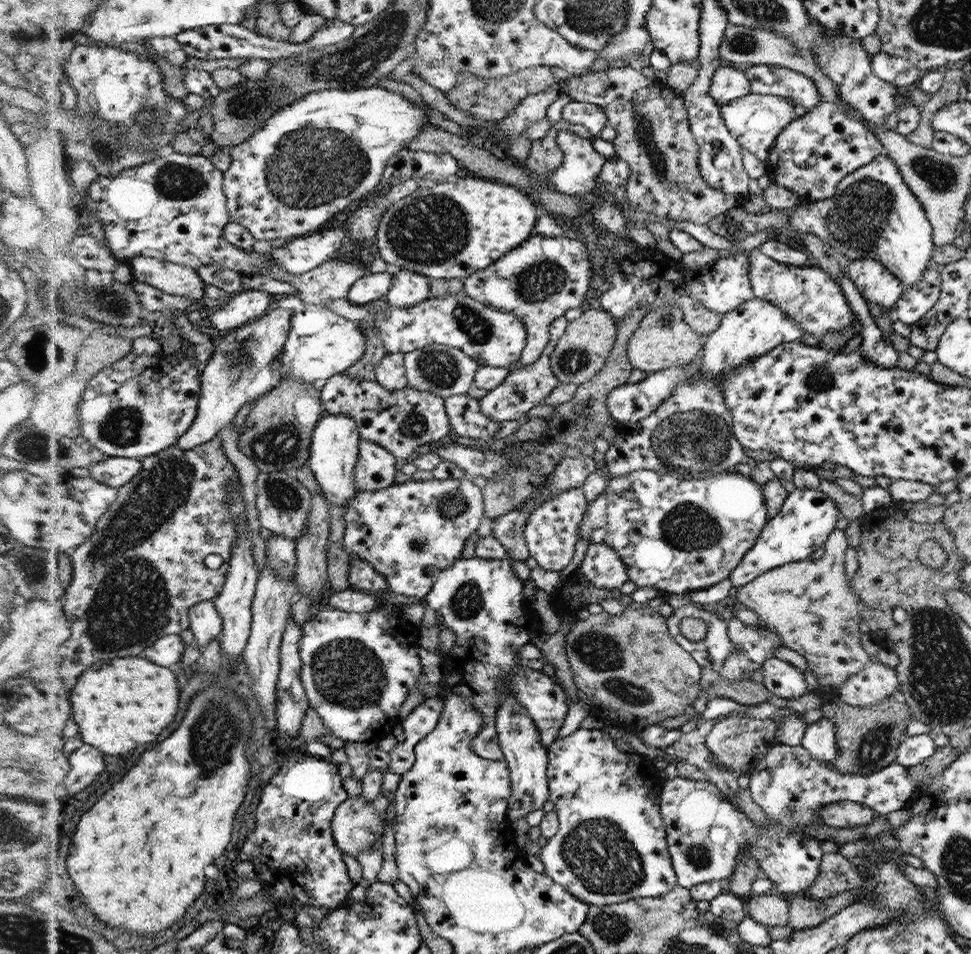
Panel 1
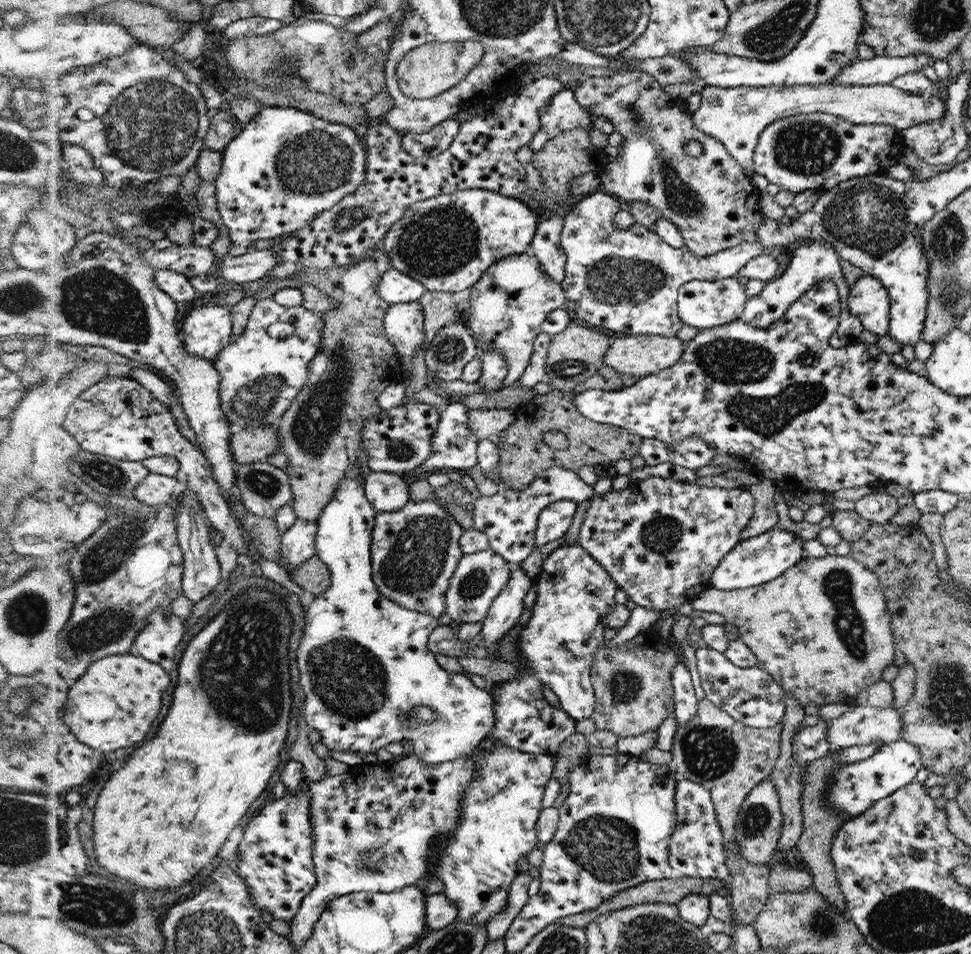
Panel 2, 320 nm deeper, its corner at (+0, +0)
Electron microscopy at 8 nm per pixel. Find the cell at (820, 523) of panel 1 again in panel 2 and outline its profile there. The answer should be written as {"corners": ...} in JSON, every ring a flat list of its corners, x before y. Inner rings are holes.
{"corners":[[777,526,758,536,740,540,711,574,711,586,718,590,738,590,775,580,797,562,804,560,802,545,805,541,806,539,800,538,795,532,788,532]]}

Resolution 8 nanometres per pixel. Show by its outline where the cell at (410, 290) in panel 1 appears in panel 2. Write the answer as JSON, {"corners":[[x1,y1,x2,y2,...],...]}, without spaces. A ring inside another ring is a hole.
{"corners":[[416,300,391,304,385,314,387,337,399,352,405,372,408,372,416,349,424,342,425,321,423,307]]}

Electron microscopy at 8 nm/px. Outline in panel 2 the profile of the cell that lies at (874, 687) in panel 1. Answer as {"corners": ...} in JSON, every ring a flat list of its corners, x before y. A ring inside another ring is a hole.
{"corners":[[860,706,827,722,826,738,832,748,848,748,881,742,888,744,900,739,900,713,896,707]]}

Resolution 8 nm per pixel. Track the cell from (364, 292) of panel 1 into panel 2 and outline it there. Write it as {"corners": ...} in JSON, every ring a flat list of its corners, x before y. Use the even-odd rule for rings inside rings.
{"corners":[[390,269,381,277,378,293,390,304,418,301,428,290,418,279]]}

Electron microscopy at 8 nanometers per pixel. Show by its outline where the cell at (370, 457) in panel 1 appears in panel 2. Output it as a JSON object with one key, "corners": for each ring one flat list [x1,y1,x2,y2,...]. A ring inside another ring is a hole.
{"corners":[[371,472,364,481,364,491,377,513,397,512,408,502,408,482,396,473]]}

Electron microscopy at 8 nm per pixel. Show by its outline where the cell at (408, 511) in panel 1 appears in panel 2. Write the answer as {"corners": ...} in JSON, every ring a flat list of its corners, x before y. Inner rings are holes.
{"corners":[[424,500,418,503,407,502,397,512,380,512,375,516,374,533,371,537,371,562,376,562,376,586,380,586,380,594,398,602,408,610,426,613,434,618,440,618,447,612,446,592,451,584,451,578,459,566,462,556,462,528,456,524,446,509,440,508,436,501]]}

